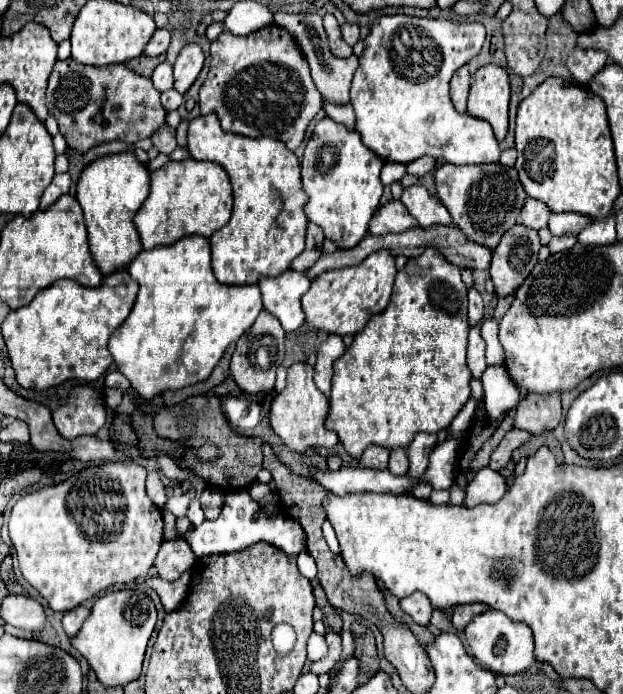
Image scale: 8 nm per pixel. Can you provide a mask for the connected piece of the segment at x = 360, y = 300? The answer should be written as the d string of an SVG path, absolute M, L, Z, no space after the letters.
M385 250L373 252L357 266L323 272L311 282L309 292L303 296L303 312L307 316L307 324L315 330L325 330L327 334L339 336L361 332L369 316L375 316L387 308L395 284L395 274L395 258Z

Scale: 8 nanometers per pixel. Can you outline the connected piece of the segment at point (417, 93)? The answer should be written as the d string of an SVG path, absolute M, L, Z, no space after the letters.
M397 14L397 16L381 16L377 22L371 24L369 34L365 36L365 48L363 54L359 58L359 68L353 76L353 84L351 84L351 104L355 110L355 130L361 134L361 142L373 150L381 160L385 162L401 162L401 164L409 164L411 160L417 160L425 154L439 158L443 162L451 162L451 164L491 164L491 162L499 162L499 142L491 130L491 124L479 118L473 118L469 114L459 114L449 98L449 80L453 76L453 72L457 68L461 68L463 64L467 64L471 58L475 58L485 42L485 26L479 22L459 22L459 20L445 20L445 18L417 18L417 16L405 16L405 14Z

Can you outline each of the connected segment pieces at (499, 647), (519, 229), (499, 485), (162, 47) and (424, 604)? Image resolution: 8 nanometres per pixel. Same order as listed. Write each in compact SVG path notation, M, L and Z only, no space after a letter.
M489 608L487 612L475 616L467 626L465 626L465 638L469 642L469 648L475 656L475 660L481 666L487 666L487 670L509 676L509 674L519 674L533 664L533 632L525 622L515 622L507 618L503 612Z
M515 224L505 232L499 246L493 250L491 260L491 278L499 298L517 292L517 286L521 286L535 268L539 248L539 236L531 228Z
M485 466L469 482L469 486L465 490L465 504L469 508L473 508L483 502L487 502L487 504L499 502L501 496L505 494L505 490L507 490L507 486L505 486L505 480L501 478L501 474L491 470L489 466Z
M155 30L155 34L151 36L149 44L145 46L145 54L147 56L159 56L165 54L169 48L169 32L167 30Z
M413 594L409 598L401 600L401 608L419 624L429 624L433 606L425 594Z

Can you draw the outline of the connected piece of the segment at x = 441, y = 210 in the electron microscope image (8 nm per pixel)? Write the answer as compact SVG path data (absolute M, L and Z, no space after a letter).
M423 186L405 188L401 202L409 210L409 214L417 220L419 228L431 228L435 224L443 224L443 226L453 224L449 210L437 198L433 198Z

